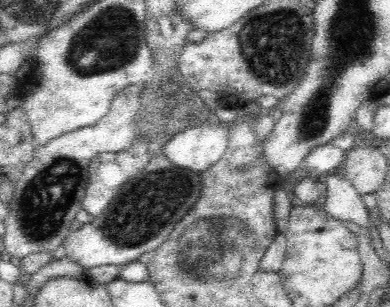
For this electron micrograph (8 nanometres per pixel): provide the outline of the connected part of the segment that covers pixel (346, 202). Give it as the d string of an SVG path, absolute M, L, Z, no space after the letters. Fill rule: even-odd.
M330 173L326 177L326 197L322 209L327 217L340 219L351 224L354 229L369 227L369 210L362 195L341 173Z

